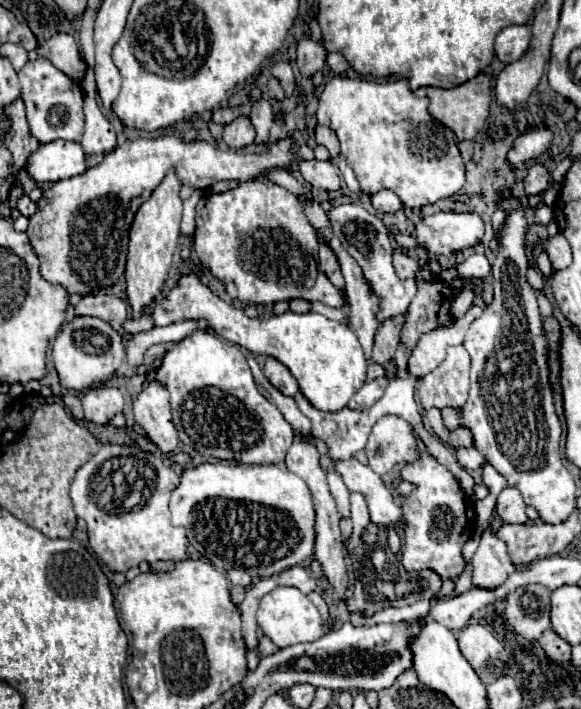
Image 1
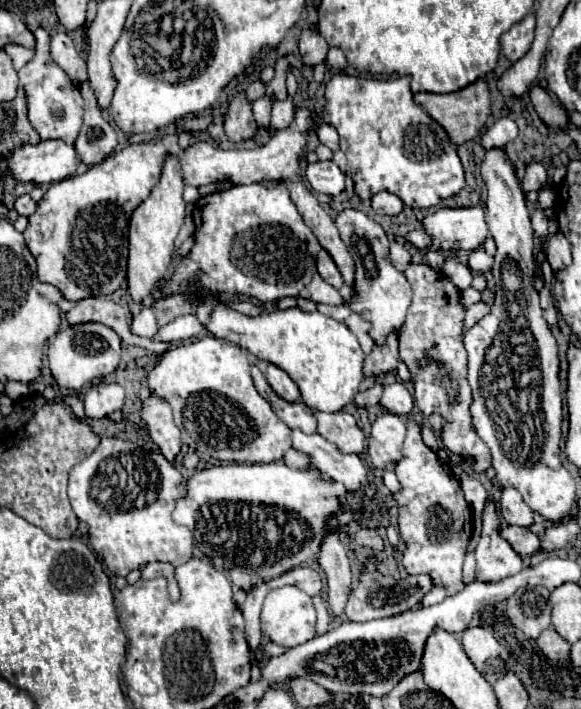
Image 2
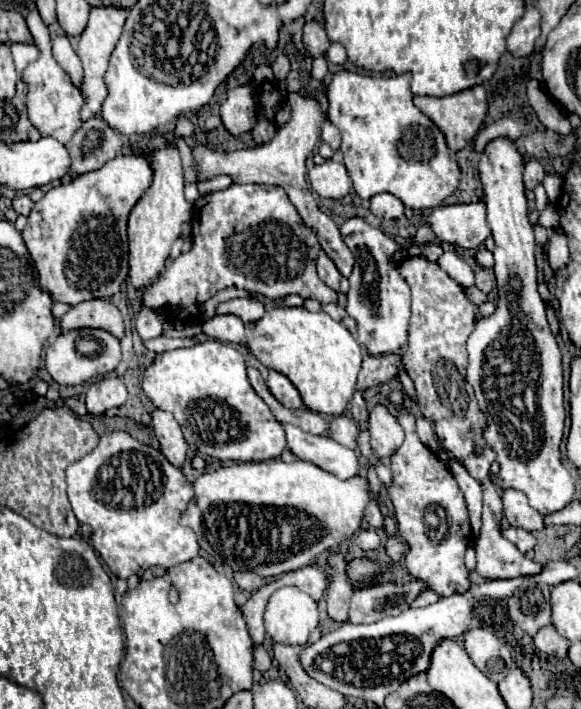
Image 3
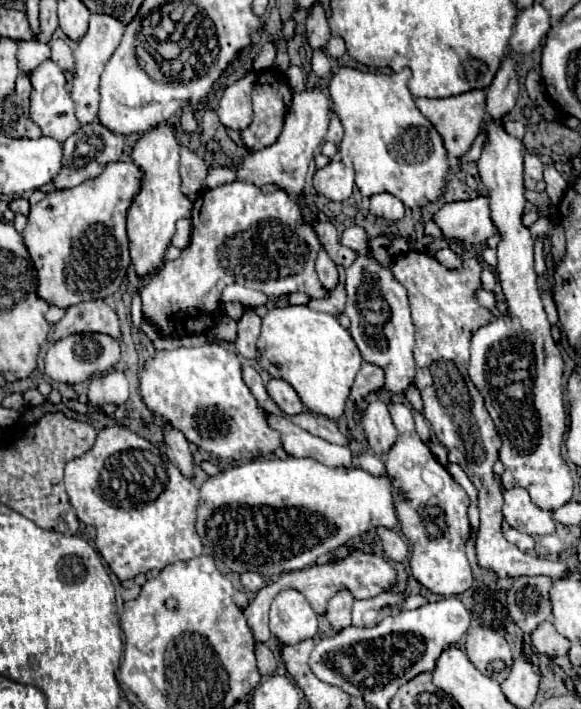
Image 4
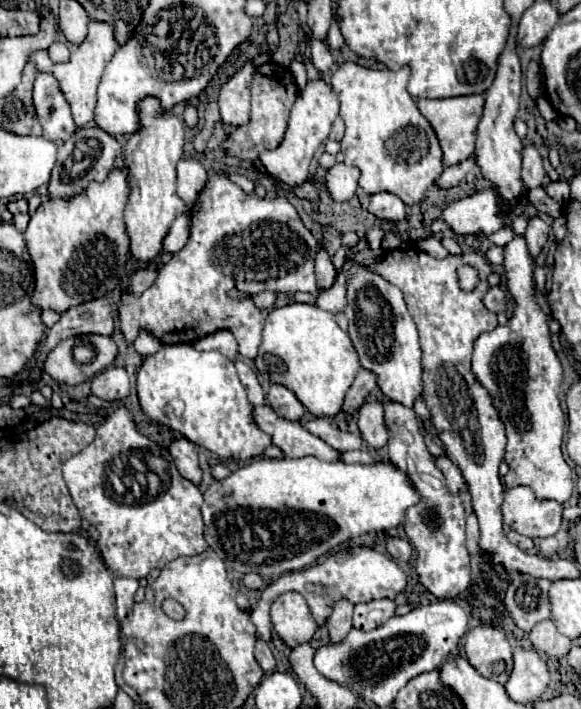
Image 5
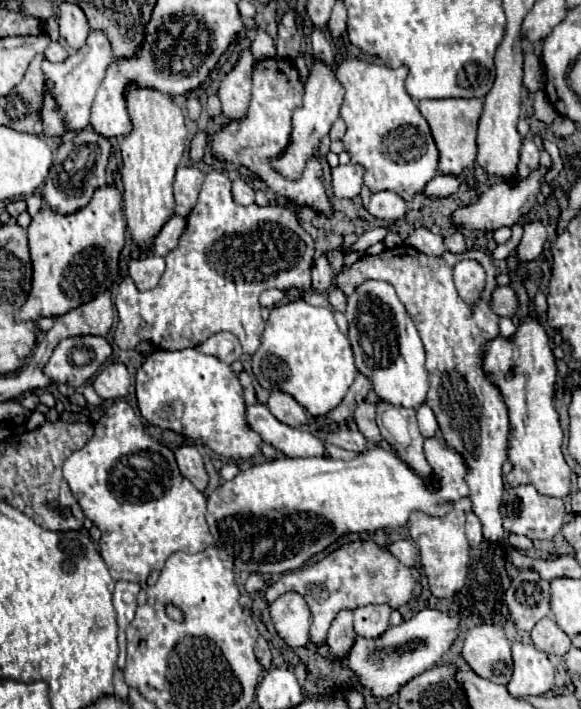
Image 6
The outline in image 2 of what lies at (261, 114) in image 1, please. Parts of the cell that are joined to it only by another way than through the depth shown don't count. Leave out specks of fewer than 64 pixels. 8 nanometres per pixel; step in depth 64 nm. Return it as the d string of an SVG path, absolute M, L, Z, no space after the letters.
M262 96L256 102L252 102L254 120L256 120L260 130L268 130L270 128L270 110L272 110L272 98L268 98L268 96Z

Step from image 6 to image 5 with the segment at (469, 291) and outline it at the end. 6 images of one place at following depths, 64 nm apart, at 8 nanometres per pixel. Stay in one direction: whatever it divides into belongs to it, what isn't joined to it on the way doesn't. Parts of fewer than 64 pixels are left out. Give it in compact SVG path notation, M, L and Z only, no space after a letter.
M462 266L462 268L458 270L458 278L460 278L460 286L462 286L464 290L472 290L472 288L476 286L476 280L478 280L476 270L474 270L472 266Z

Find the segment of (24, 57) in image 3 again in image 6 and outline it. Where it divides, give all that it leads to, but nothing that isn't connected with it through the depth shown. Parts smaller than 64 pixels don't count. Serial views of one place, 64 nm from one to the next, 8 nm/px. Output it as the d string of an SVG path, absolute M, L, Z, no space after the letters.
M90 30L88 40L82 48L76 50L76 54L68 56L66 62L54 64L48 62L46 58L42 60L42 72L44 76L54 84L54 92L56 92L56 100L60 104L60 108L64 108L66 116L68 116L68 126L70 130L84 130L90 124L90 108L96 96L96 88L100 86L104 72L108 68L108 64L112 62L112 46L108 36L102 30Z

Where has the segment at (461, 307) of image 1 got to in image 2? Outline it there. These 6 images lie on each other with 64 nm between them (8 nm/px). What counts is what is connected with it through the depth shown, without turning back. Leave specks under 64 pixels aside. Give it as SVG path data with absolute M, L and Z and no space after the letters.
M468 288L468 290L462 290L462 292L460 292L460 304L462 304L464 308L472 306L474 302L480 302L480 292L478 292L478 290Z

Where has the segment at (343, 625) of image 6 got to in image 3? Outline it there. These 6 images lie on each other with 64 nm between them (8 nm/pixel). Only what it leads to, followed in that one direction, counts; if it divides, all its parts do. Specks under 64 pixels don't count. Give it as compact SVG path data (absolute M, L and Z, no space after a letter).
M332 552L328 556L330 566L330 586L328 586L328 616L332 620L348 620L348 604L352 598L352 584L346 574L346 558L342 552Z

